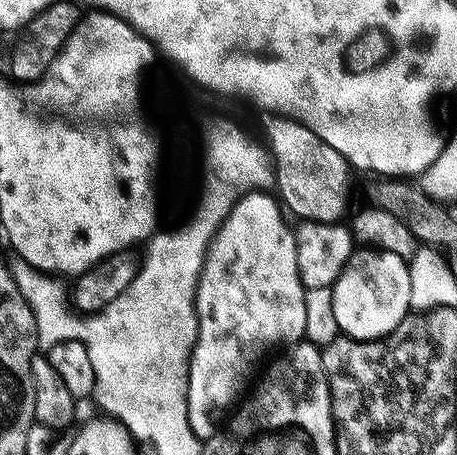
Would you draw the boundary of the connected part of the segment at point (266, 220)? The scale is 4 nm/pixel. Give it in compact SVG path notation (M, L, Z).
M265 191L244 193L234 203L223 224L218 225L213 234L197 280L197 293L193 297L197 308L197 338L193 344L193 354L189 357L187 419L191 423L191 431L202 439L214 437L217 430L222 428L227 414L246 392L245 380L253 364L276 345L296 345L306 336L305 328L309 325L309 309L305 306L307 290L301 284L295 263L293 229L285 222L286 214L278 198L273 195L268 197L267 194Z

